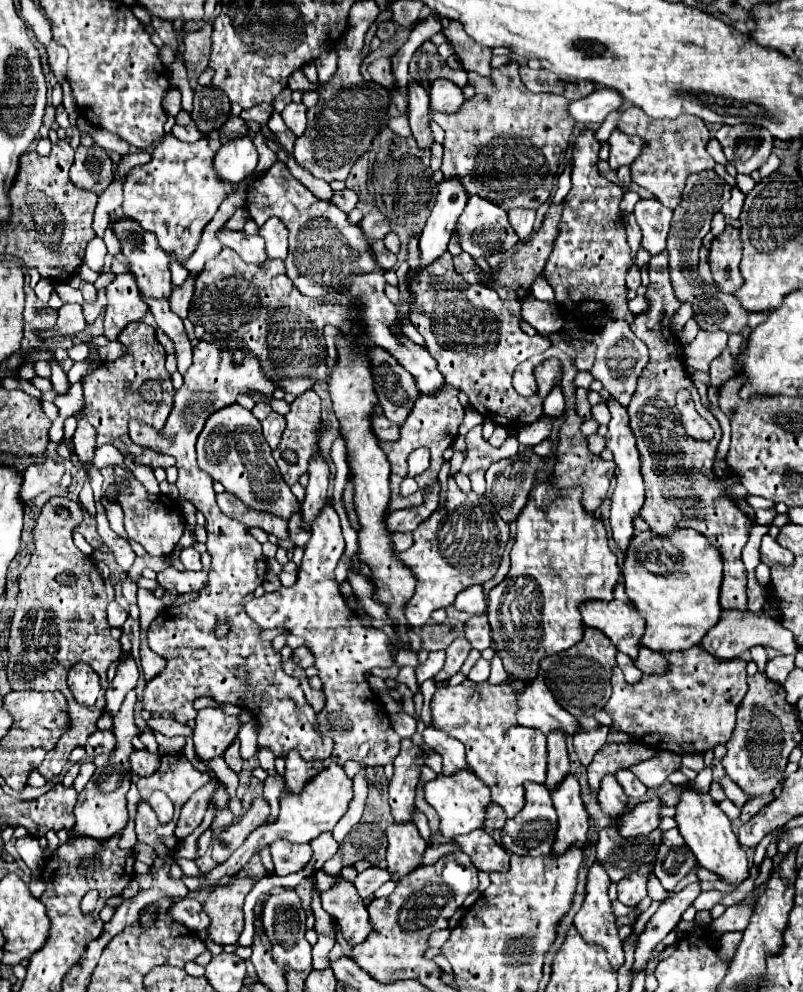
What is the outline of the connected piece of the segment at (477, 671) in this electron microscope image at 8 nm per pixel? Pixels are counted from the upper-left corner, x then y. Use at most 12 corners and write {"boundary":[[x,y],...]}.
{"boundary":[[479,659],[471,673],[471,681],[487,681],[489,661]]}

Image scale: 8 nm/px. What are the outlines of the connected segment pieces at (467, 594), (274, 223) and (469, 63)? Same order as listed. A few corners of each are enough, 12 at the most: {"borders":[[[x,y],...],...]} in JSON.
{"borders":[[[483,585],[467,587],[455,599],[459,611],[487,613]],[[271,217],[259,231],[269,259],[287,257],[287,227]],[[461,23],[443,31],[465,71],[491,73],[491,49],[477,45]]]}

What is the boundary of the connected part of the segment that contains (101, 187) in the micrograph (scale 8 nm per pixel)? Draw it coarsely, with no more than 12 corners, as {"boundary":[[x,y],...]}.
{"boundary":[[77,147],[71,181],[101,195],[115,169],[105,149]]}

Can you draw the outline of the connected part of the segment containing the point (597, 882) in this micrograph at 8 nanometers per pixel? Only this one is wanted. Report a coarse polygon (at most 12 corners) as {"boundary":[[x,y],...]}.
{"boundary":[[595,861],[575,927],[603,945],[609,963],[623,965],[623,943],[607,889],[611,879]]}

